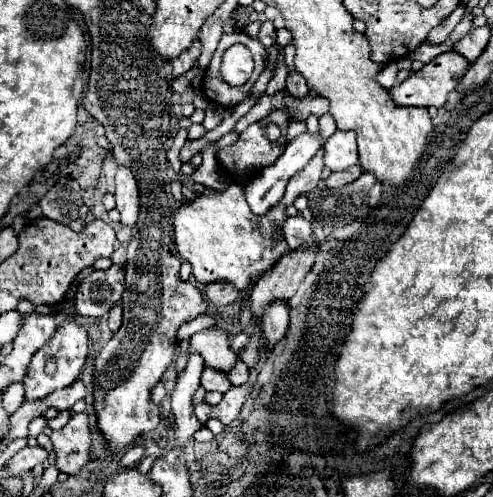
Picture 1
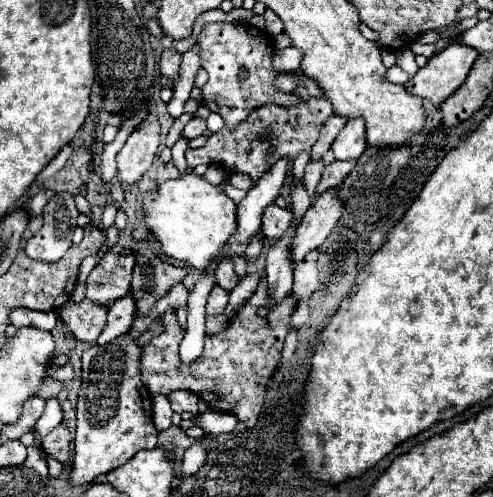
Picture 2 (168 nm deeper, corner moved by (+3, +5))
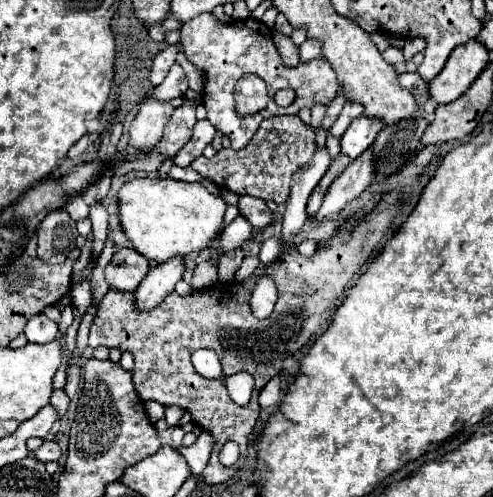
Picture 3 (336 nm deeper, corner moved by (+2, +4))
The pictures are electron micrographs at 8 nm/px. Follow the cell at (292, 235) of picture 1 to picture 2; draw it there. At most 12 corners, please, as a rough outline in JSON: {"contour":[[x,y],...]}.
{"contour":[[269,206],[261,232],[279,240],[293,222],[289,208]]}

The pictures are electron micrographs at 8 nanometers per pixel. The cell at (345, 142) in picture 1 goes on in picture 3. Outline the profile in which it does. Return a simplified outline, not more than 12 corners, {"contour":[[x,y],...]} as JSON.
{"contour":[[356,117],[342,135],[342,153],[362,155],[384,129],[384,121]]}

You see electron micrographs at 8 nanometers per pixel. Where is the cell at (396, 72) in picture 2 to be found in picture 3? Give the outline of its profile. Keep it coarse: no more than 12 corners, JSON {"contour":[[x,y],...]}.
{"contour":[[402,73],[398,81],[412,95],[430,95],[416,73]]}

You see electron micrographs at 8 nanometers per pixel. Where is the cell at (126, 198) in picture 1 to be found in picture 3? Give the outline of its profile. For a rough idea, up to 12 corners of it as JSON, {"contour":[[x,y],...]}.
{"contour":[[144,99],[130,125],[130,145],[154,149],[174,107]]}

